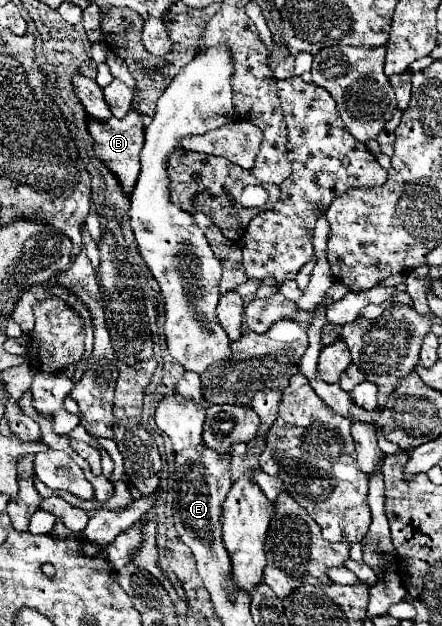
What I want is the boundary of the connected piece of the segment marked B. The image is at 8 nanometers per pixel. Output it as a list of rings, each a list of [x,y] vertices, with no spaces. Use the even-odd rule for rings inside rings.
[[[128,111],[124,119],[110,117],[106,121],[98,121],[92,115],[86,115],[86,127],[92,137],[96,157],[100,157],[104,161],[104,165],[110,169],[110,173],[114,173],[114,177],[118,179],[124,195],[128,195],[140,173],[140,149],[144,143],[144,127],[140,123],[140,115],[136,111]]]

